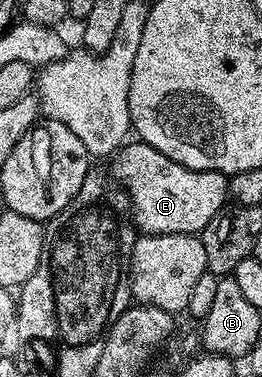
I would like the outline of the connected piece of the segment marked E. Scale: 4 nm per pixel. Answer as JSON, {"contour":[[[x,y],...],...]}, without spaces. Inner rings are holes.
{"contour":[[[140,139],[130,140],[122,145],[112,161],[111,176],[129,196],[131,220],[142,234],[179,235],[180,233],[192,233],[197,235],[207,227],[207,223],[211,223],[211,219],[215,219],[217,213],[226,208],[229,183],[224,173],[183,167],[179,163],[175,163],[175,159],[167,159],[167,155],[155,151],[155,147],[151,147],[146,141]]]}

